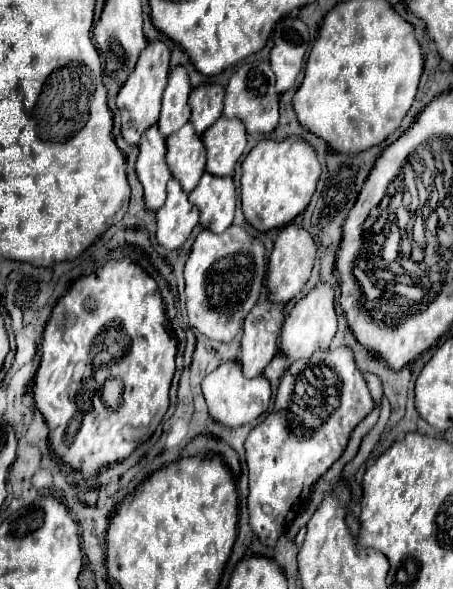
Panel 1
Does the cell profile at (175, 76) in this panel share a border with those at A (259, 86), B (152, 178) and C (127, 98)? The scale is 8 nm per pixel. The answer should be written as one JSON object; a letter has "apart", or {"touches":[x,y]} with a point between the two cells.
{"A":"apart","B":{"touches":[160,132]},"C":{"touches":[162,96]}}

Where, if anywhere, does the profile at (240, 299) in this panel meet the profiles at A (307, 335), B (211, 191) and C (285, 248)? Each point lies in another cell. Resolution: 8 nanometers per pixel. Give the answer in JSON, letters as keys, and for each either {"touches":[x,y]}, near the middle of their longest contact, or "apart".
{"A":"apart","B":{"touches":[217,233]},"C":{"touches":[266,272]}}

